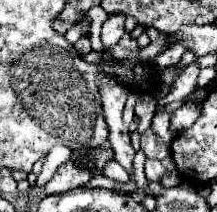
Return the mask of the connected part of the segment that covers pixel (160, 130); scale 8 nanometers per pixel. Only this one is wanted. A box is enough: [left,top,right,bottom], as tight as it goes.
[151,111,174,145]

